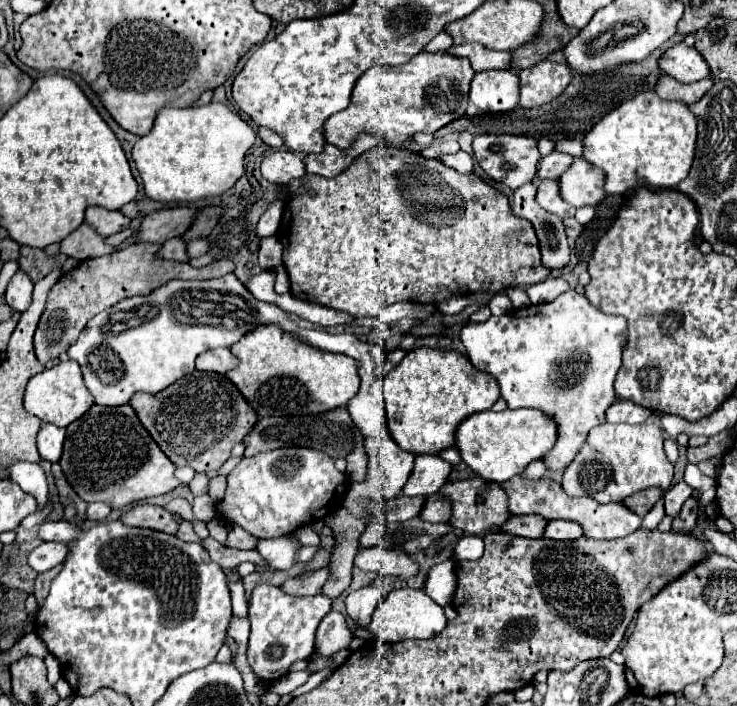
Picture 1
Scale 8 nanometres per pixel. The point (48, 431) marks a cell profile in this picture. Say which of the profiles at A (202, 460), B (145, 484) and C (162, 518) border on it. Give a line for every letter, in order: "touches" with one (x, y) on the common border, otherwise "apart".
A: apart
B: touches (63, 445)
C: apart

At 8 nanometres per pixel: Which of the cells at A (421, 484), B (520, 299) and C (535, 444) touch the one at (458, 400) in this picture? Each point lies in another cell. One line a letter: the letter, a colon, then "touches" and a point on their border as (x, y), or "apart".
A: touches (427, 453)
B: apart
C: touches (462, 421)

